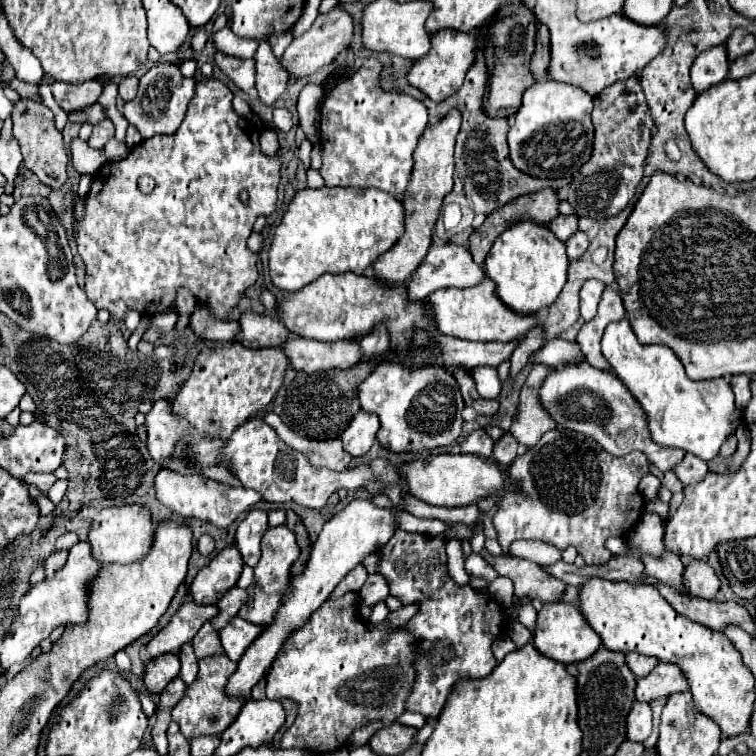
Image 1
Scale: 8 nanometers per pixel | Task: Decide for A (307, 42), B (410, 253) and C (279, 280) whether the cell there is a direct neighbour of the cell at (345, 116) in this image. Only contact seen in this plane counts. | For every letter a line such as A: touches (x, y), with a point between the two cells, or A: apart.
A: apart
B: touches (413, 163)
C: touches (365, 188)

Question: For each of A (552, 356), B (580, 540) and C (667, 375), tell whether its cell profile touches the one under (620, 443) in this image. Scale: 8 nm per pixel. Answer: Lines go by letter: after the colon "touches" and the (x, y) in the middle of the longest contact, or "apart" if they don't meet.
A: touches (571, 364)
B: touches (603, 447)
C: touches (646, 414)

